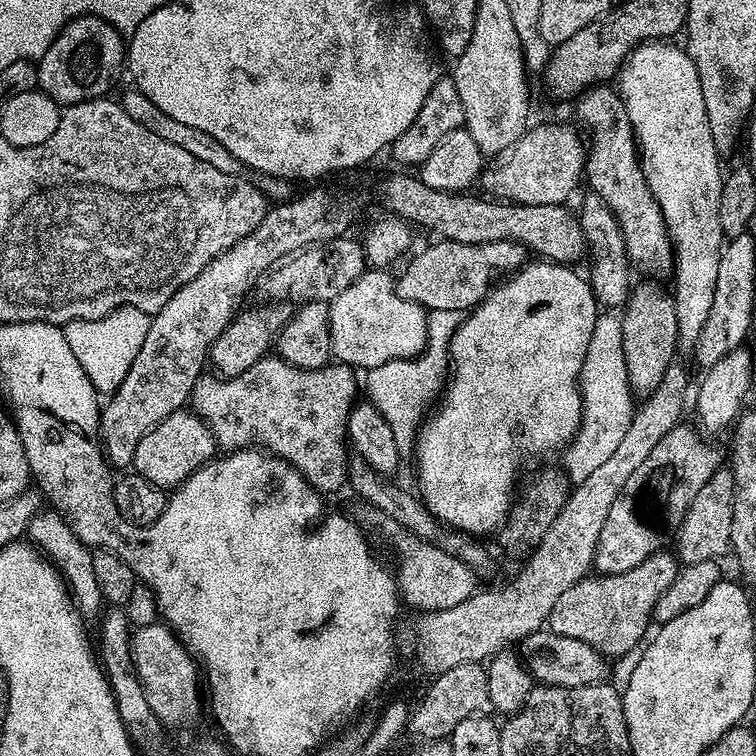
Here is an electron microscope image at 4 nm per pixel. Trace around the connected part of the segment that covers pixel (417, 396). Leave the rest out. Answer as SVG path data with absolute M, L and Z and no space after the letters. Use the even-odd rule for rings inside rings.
M454 310L429 311L426 346L417 356L409 360L391 360L382 366L367 369L368 392L372 395L369 396L370 402L382 414L382 418L390 422L401 457L413 455L416 438L425 419L424 411L433 407L449 379L452 335L459 328L461 319L461 313Z

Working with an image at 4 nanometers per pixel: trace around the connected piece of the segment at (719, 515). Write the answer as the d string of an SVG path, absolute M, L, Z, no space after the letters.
M721 466L713 471L712 476L698 490L694 502L686 509L678 527L675 529L675 555L681 565L707 560L719 561L720 556L729 555L732 543L730 542L730 522L732 521L732 507L734 506L734 474L731 467Z

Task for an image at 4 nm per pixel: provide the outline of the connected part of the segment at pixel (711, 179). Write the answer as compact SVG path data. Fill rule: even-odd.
M645 42L636 45L632 49L627 60L618 73L618 91L620 99L624 101L624 113L628 115L628 124L632 127L636 137L638 151L640 153L640 168L644 172L644 177L648 183L648 188L652 191L652 197L658 202L658 206L664 215L664 221L668 227L668 233L672 239L674 249L674 299L676 301L676 322L678 324L678 344L681 349L695 349L698 334L702 332L702 326L706 322L706 314L710 312L710 305L714 302L714 282L718 282L718 262L720 261L720 252L725 246L726 237L722 226L718 222L718 198L722 194L722 171L720 172L721 153L717 152L714 146L714 134L710 134L710 118L706 118L706 102L702 98L702 82L698 78L696 63L688 55L683 47L680 48L676 42Z

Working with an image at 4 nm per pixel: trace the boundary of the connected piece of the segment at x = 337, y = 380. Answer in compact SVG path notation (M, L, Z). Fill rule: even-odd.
M267 354L236 377L225 379L216 374L208 375L201 375L192 387L190 408L206 422L221 449L243 450L255 446L296 468L303 474L305 482L321 494L345 487L350 463L350 448L346 443L348 416L358 400L351 367L332 362L322 368L306 370L287 364L279 355Z

